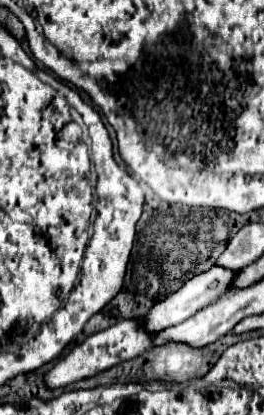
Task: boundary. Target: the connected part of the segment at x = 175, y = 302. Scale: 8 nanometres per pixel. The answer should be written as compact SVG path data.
M211 267L209 271L195 275L195 277L189 279L179 291L175 291L175 293L169 295L169 297L165 297L165 299L159 301L157 305L153 305L153 307L147 311L147 315L141 317L143 329L145 329L145 331L151 331L151 333L157 333L157 331L163 331L163 329L167 329L167 327L173 327L173 325L177 325L177 323L189 319L189 317L195 315L201 307L207 307L209 303L213 303L213 299L219 299L223 293L227 293L233 275L235 275L235 271L225 271L223 267Z

